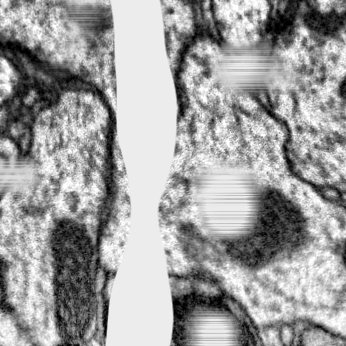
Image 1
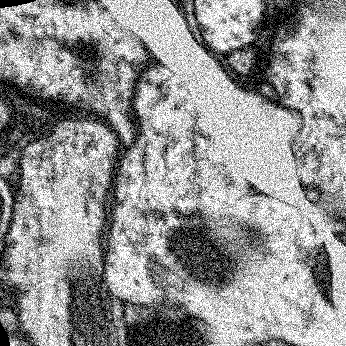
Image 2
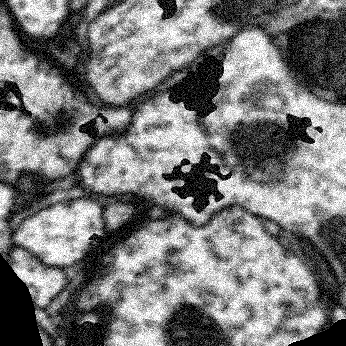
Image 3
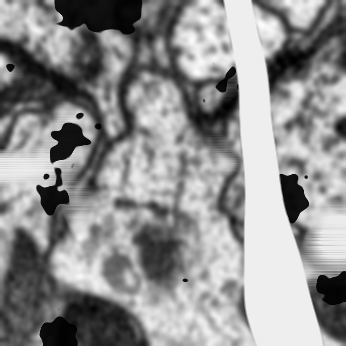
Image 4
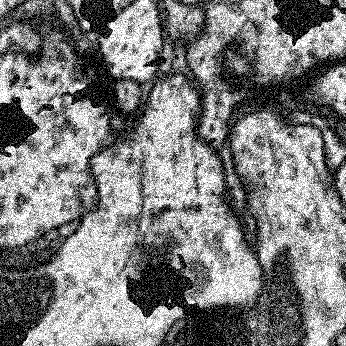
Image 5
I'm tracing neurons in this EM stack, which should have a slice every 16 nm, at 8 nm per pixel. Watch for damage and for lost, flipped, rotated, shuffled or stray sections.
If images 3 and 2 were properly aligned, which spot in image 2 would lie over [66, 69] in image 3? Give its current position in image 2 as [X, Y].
[49, 106]

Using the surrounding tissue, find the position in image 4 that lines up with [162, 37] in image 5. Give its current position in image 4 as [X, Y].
[168, 34]

